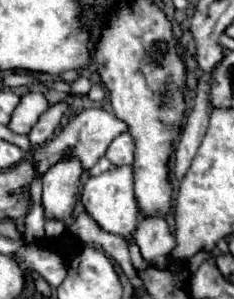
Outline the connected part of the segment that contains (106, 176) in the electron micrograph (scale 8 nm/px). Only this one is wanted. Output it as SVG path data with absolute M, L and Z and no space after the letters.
M119 166L119 168L113 168L109 172L103 172L101 176L85 178L83 192L81 192L81 202L83 202L85 210L93 216L93 220L99 222L99 226L103 230L127 238L127 242L131 246L133 266L139 272L145 272L149 268L149 264L143 260L141 252L139 252L139 248L133 240L133 232L137 230L139 218L137 218L137 204L135 204L135 196L133 196L133 170L131 170L131 166Z

